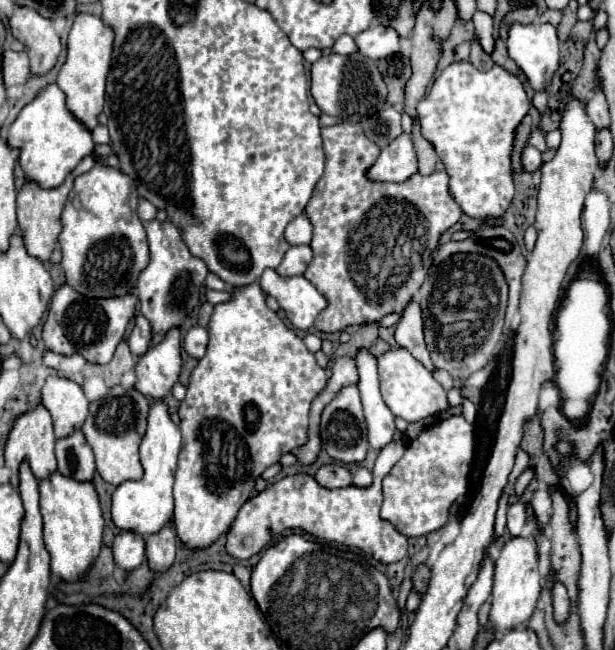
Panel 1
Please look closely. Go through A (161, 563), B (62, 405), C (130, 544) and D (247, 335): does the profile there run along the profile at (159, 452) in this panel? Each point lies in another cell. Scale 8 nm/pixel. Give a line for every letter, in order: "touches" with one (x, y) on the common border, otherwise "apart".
A: touches (158, 530)
B: apart
C: touches (133, 531)
D: touches (175, 471)

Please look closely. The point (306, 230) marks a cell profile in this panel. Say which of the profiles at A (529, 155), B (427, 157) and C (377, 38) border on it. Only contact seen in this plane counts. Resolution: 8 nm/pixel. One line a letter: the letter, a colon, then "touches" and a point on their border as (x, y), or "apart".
A: apart
B: apart
C: apart

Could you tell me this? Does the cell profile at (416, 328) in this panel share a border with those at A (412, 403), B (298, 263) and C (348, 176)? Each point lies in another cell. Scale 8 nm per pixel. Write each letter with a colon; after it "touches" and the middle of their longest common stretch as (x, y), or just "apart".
A: touches (416, 358)
B: apart
C: touches (405, 305)

